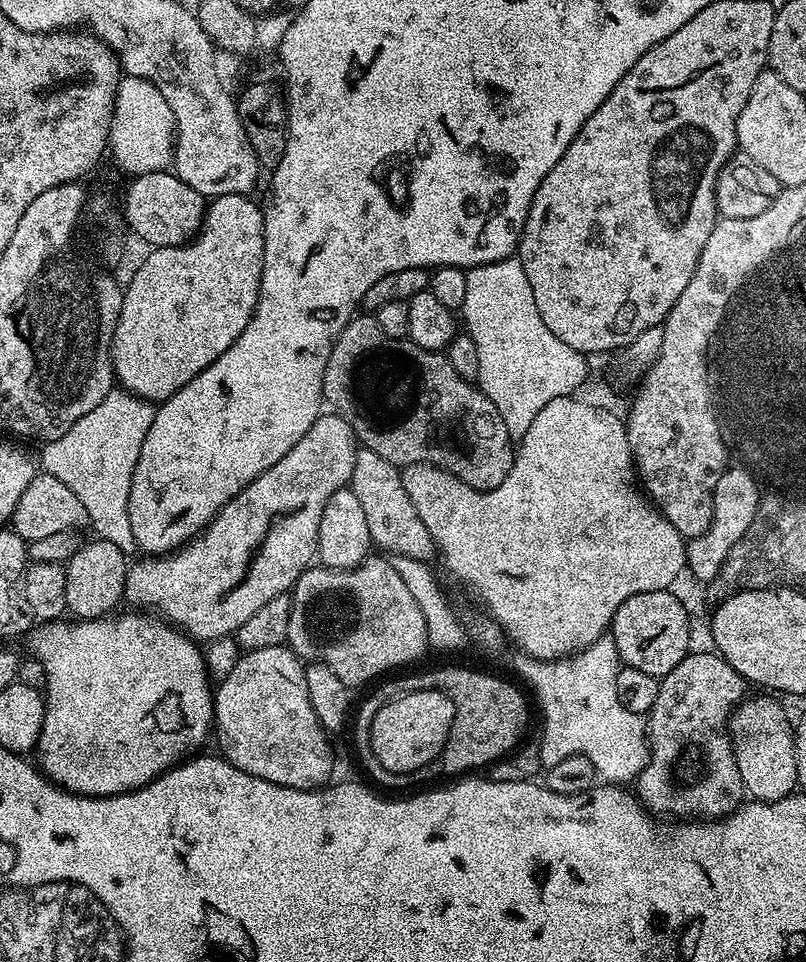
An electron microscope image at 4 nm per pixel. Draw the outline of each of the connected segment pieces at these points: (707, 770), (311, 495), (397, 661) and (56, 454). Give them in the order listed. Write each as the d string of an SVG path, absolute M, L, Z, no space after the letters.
M689 651L688 655L660 680L658 698L646 716L648 762L635 777L635 795L653 813L665 812L676 818L723 818L735 812L745 799L744 783L732 753L730 721L740 701L745 699L746 681L715 651Z
M321 414L317 416L314 426L310 426L310 430L306 430L306 434L302 434L302 438L298 438L296 445L285 456L278 458L278 462L274 462L274 466L270 466L262 474L258 474L258 478L254 478L254 482L250 482L238 495L232 497L230 502L223 504L219 514L191 542L167 554L148 554L143 557L145 560L140 560L137 564L135 561L126 574L124 600L136 607L133 609L147 610L149 613L163 618L167 623L179 626L197 642L211 642L223 636L233 635L242 626L242 622L248 621L256 611L262 606L266 606L266 602L270 602L270 598L285 595L295 585L296 580L309 571L307 570L308 563L314 560L314 557L317 555L318 526L322 522L322 510L326 510L326 502L339 488L345 487L354 474L358 451L356 431L352 428L352 423L343 415L331 415Z
M380 554L369 555L355 569L321 567L318 572L321 579L332 581L332 584L339 586L351 586L360 594L360 632L356 632L352 640L344 640L340 648L332 648L332 652L328 652L328 660L324 663L330 666L334 674L349 688L355 688L386 670L420 657L429 647L422 610L387 557L376 555Z
M113 390L106 394L106 398L102 398L102 402L98 402L98 406L94 406L94 410L90 410L90 414L78 418L78 422L74 422L74 426L70 426L70 430L66 430L62 438L47 441L43 445L43 471L58 478L58 482L66 482L66 486L70 486L74 494L78 494L87 519L90 524L92 520L93 526L96 527L95 535L101 540L114 542L114 546L118 546L118 550L126 554L132 554L132 551L137 551L138 548L134 530L130 526L128 503L132 475L136 469L138 454L142 450L142 442L146 442L146 430L150 430L153 411L153 405L149 401L142 400L130 392Z

